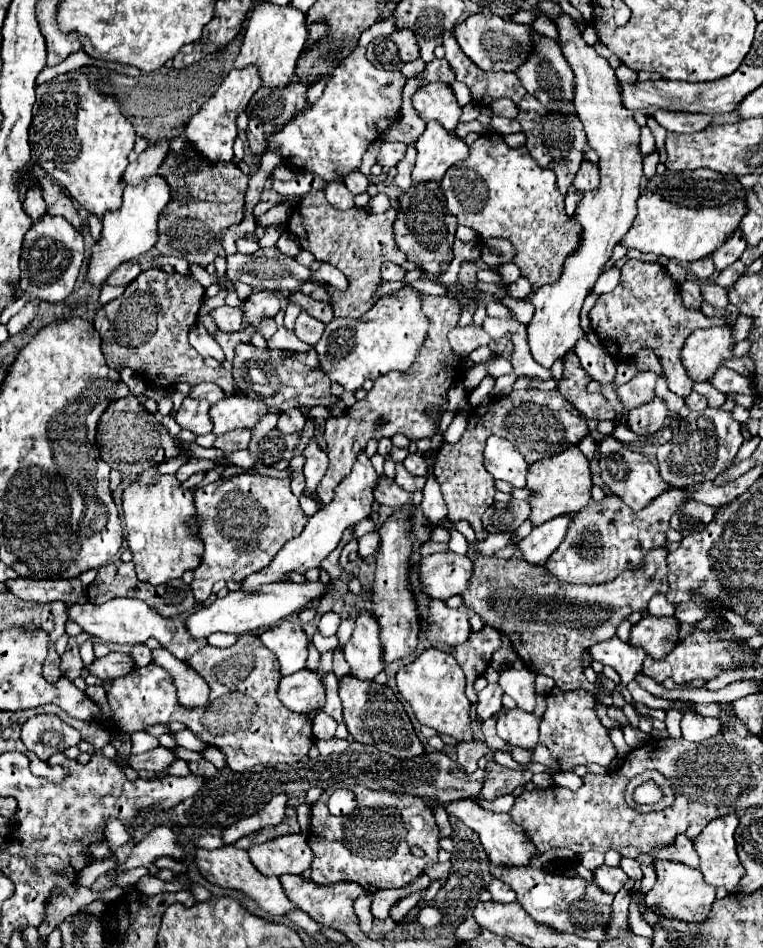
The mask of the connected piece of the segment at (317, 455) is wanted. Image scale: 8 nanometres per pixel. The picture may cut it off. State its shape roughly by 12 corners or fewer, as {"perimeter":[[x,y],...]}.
{"perimeter":[[313,437],[303,451],[307,489],[315,493],[327,457]]}

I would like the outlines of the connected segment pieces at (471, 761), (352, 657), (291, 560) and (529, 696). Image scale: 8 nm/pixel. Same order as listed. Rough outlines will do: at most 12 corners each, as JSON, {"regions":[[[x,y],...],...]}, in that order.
{"regions":[[[481,741],[457,745],[457,763],[465,773],[477,771]],[[363,609],[343,647],[361,681],[383,671],[375,617]],[[365,453],[333,501],[285,543],[273,565],[241,583],[257,589],[305,573],[371,515],[377,477]],[[501,671],[499,685],[527,713],[535,709],[535,673]]]}

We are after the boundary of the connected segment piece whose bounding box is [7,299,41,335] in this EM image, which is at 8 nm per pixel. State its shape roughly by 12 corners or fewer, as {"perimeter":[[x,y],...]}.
{"perimeter":[[37,299],[9,319],[7,329],[17,335],[35,319]]}

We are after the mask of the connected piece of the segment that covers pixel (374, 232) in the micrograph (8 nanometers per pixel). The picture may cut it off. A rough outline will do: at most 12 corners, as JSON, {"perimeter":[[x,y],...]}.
{"perimeter":[[305,193],[287,229],[349,281],[327,287],[335,317],[381,299],[381,265],[407,261],[395,209],[339,211]]}

